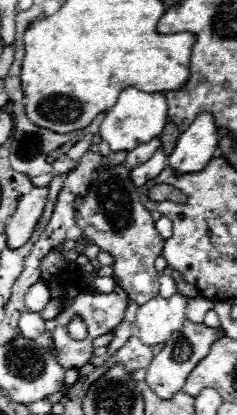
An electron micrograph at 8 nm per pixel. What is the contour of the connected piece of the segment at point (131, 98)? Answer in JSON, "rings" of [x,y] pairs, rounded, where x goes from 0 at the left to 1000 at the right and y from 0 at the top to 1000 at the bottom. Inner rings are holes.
{"rings":[[[527,212],[502,227],[494,251],[443,275],[418,323],[477,366],[561,361],[561,357],[578,357],[578,347],[612,347],[637,333],[671,328],[688,318],[696,299],[705,299],[705,241],[688,227],[620,227],[578,212]]]}

